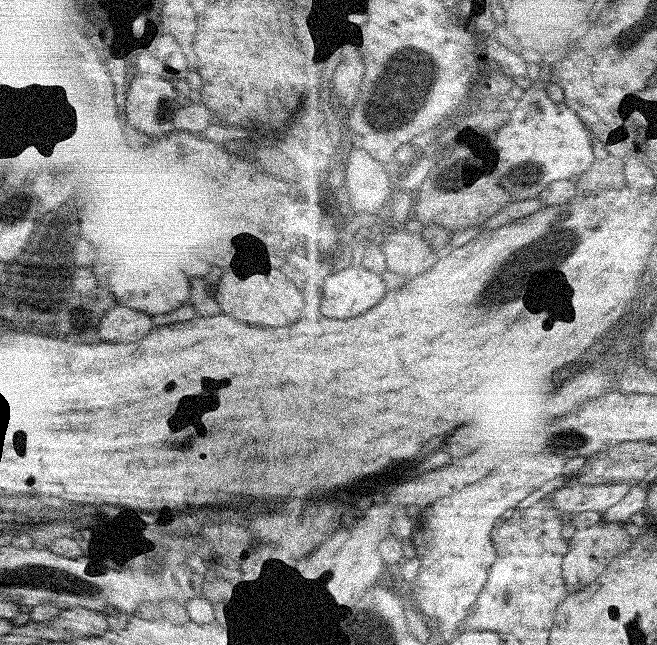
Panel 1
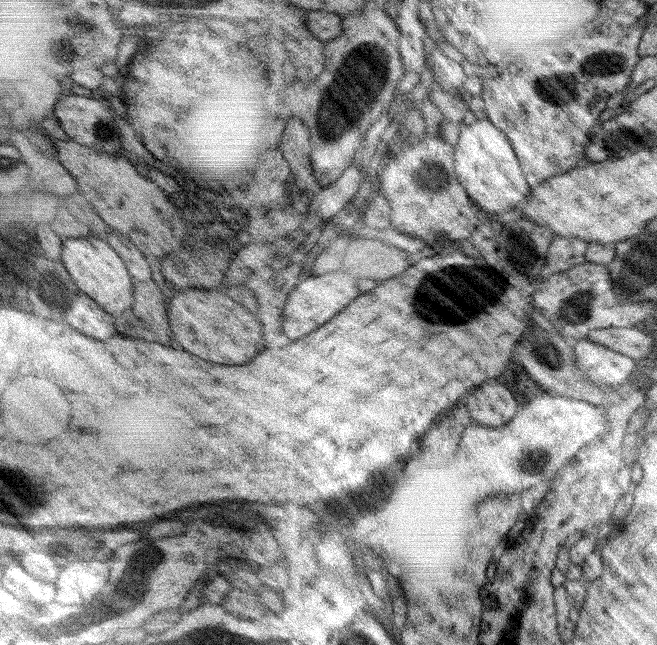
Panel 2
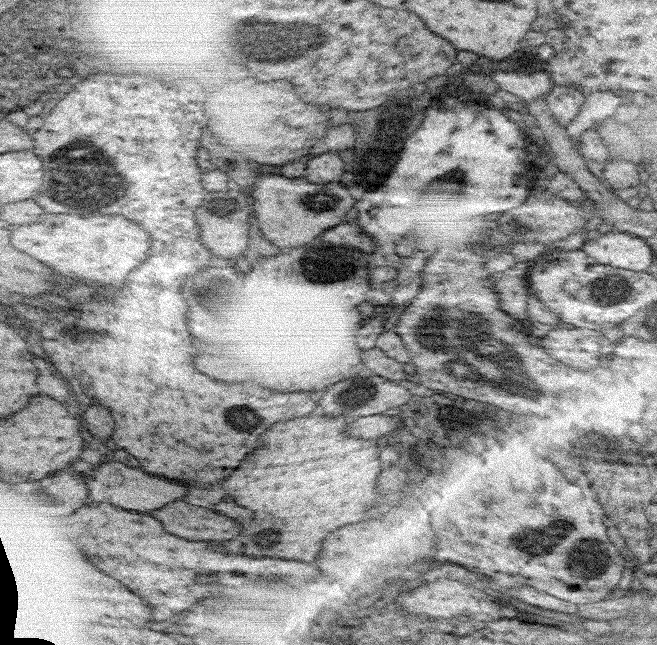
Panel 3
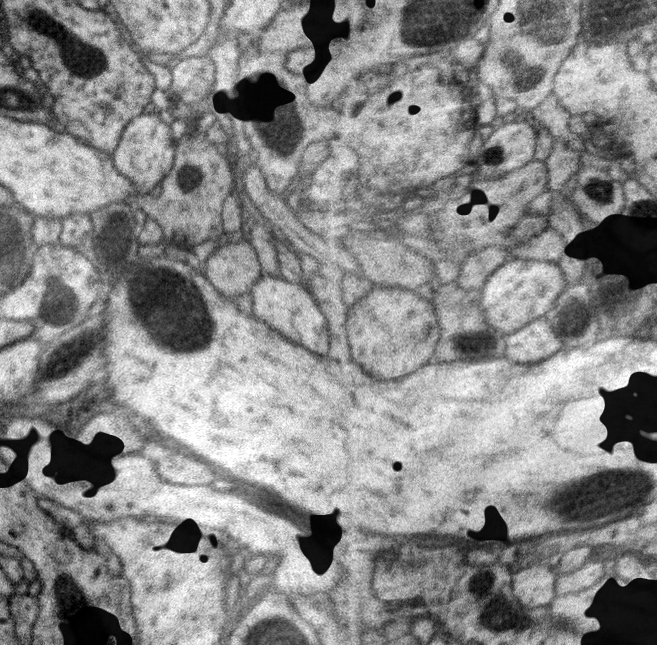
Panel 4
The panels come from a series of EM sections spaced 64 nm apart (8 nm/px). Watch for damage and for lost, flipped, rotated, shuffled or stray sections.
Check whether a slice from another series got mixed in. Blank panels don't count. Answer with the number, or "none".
3

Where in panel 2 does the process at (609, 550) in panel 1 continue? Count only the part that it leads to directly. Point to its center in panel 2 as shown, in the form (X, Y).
(569, 599)

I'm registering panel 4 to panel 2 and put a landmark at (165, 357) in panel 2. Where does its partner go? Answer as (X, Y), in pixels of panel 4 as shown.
(450, 374)

